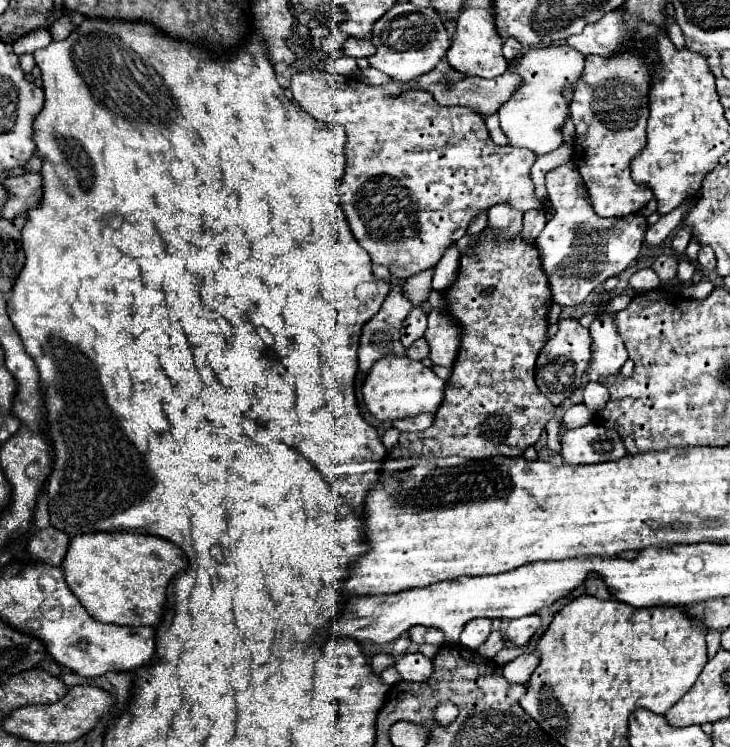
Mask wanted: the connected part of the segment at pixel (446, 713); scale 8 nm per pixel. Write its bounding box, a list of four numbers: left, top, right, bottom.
[435,703,459,727]

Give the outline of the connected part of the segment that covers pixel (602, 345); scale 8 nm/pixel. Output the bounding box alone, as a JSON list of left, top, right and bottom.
[589,289,627,381]

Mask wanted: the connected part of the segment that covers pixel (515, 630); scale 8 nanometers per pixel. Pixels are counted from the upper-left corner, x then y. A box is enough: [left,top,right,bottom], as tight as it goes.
[505,615,543,645]

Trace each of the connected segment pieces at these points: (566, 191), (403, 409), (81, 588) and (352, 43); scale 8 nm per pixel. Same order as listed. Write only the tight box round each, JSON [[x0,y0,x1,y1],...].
[[535,163,647,307],[363,357,445,421],[61,531,185,627],[343,37,375,59]]

